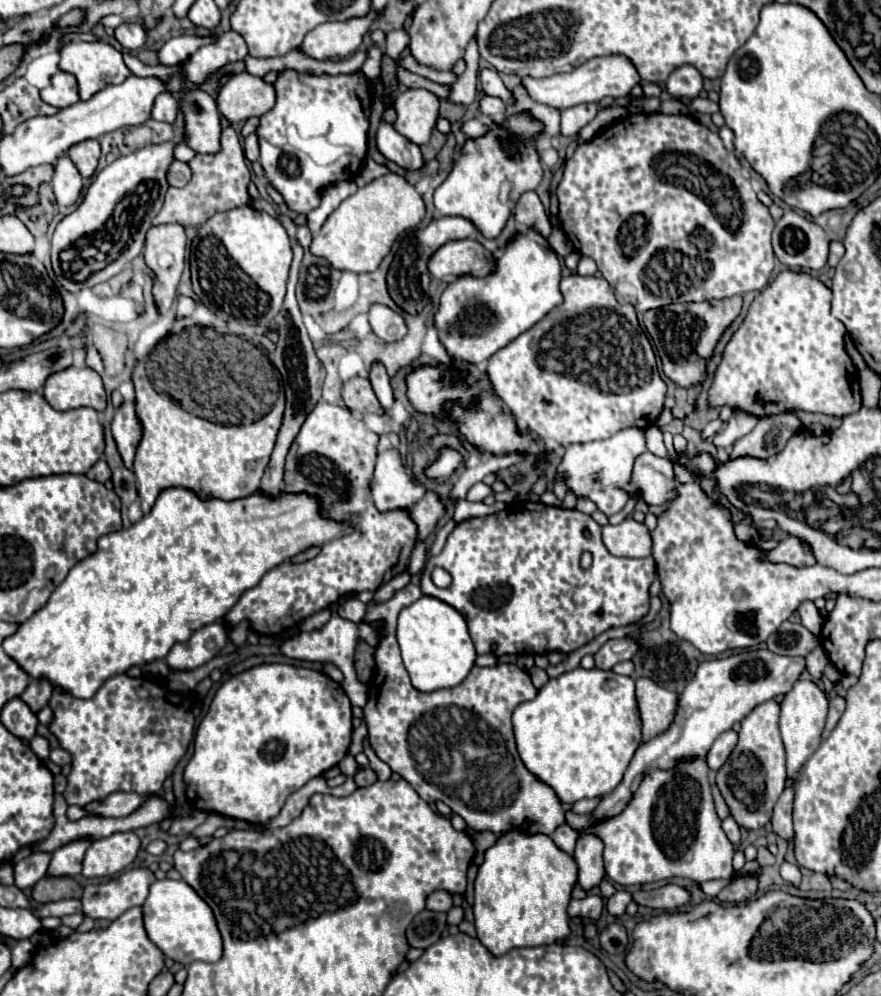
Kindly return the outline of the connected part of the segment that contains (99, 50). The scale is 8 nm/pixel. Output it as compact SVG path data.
M70 41L60 49L60 69L74 75L82 101L108 85L108 75L130 75L122 53L108 43Z

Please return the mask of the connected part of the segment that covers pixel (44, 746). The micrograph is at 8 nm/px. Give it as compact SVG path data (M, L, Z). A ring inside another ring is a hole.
M35 736L30 741L29 745L39 759L42 761L48 760L50 754L50 746L47 739L41 736Z

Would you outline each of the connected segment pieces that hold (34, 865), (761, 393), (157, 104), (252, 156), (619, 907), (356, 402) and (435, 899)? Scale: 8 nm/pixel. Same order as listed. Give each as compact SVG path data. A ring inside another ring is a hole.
M34 851L30 857L18 861L14 865L14 885L18 889L28 889L34 887L36 881L40 881L50 865L52 853L48 851Z
M790 269L778 273L776 279L766 289L762 289L750 303L746 319L726 343L722 361L716 367L708 391L708 405L728 405L736 411L744 411L754 417L772 417L784 411L808 411L834 417L856 413L862 407L858 377L852 359L844 349L846 327L830 313L830 299L832 291L816 277L808 273L796 273Z
M160 93L154 99L154 105L152 105L152 119L166 121L166 123L174 123L176 115L178 115L176 97L170 95L170 93Z
M250 133L244 139L244 153L246 153L246 159L250 163L256 163L258 161L258 139L256 139L256 133Z
M618 891L614 897L608 899L608 905L606 905L606 907L608 907L608 911L610 911L612 915L622 915L628 903L630 903L630 893ZM612 905L616 905L616 909L612 909Z
M352 377L342 385L342 399L350 411L356 413L384 413L380 401L376 399L372 385L364 377Z
M438 889L428 897L426 907L432 911L448 911L452 907L452 895L444 889Z

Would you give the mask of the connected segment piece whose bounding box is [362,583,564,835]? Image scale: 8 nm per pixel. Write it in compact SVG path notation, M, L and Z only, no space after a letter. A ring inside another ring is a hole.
M410 583L410 585L406 585L404 589L396 591L396 593L392 595L392 599L388 599L388 601L384 601L384 603L376 603L376 601L370 601L370 603L368 603L368 611L366 611L364 621L366 621L368 625L380 623L380 631L378 631L378 633L380 633L380 639L378 639L378 645L376 645L376 649L374 649L376 677L368 683L368 703L366 703L366 707L362 709L362 711L364 711L366 727L368 727L370 747L374 749L374 753L376 753L376 755L378 755L378 757L380 757L380 759L382 759L382 761L384 761L384 763L394 771L394 773L398 773L402 779L406 779L406 781L408 781L408 783L410 783L410 785L420 793L420 797L422 797L426 803L444 801L444 803L446 803L454 813L458 813L458 815L466 821L466 827L472 829L472 831L476 831L476 833L492 831L492 833L500 835L500 833L510 831L512 827L520 825L526 817L530 817L530 819L534 819L534 827L532 827L532 831L540 831L540 833L552 835L552 831L554 831L560 823L564 823L564 809L562 809L562 803L560 803L560 799L556 797L556 793L552 791L552 787L548 787L546 783L542 783L534 773L530 773L530 771L524 767L522 759L518 757L516 745L514 745L512 723L510 723L510 715L512 715L514 707L520 705L520 703L524 703L524 701L530 701L530 699L536 697L536 689L534 689L534 685L532 685L532 681L530 681L530 675L528 675L524 669L520 669L520 667L516 667L516 665L508 665L508 663L494 665L494 667L472 667L472 671L468 673L468 677L466 677L460 685L456 685L456 687L450 687L450 689L438 689L438 691L432 691L432 693L416 691L416 689L412 687L412 683L410 683L408 671L406 671L406 667L404 667L404 663L402 663L402 657L400 657L400 647L398 647L398 641L396 641L396 619L398 619L398 613L400 613L404 607L408 607L410 603L414 603L416 599L420 599L420 595L422 595L420 587L416 587L416 585Z

